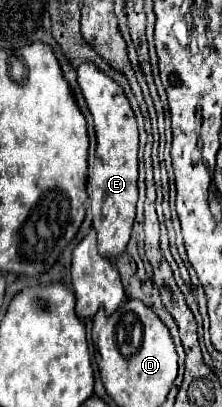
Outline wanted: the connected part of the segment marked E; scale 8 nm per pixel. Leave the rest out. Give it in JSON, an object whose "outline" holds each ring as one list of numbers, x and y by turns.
{"outline":[[91,61,81,63,77,67,77,81,89,105,89,111,95,119,95,133,97,133,97,169,93,173,91,191,89,191,93,227,97,229,99,253,107,259,115,259,117,255,121,255,121,251,125,251,125,245,131,237,131,227,135,221,135,205,139,197,137,123,123,89,109,75,97,69,97,65,93,65]]}

